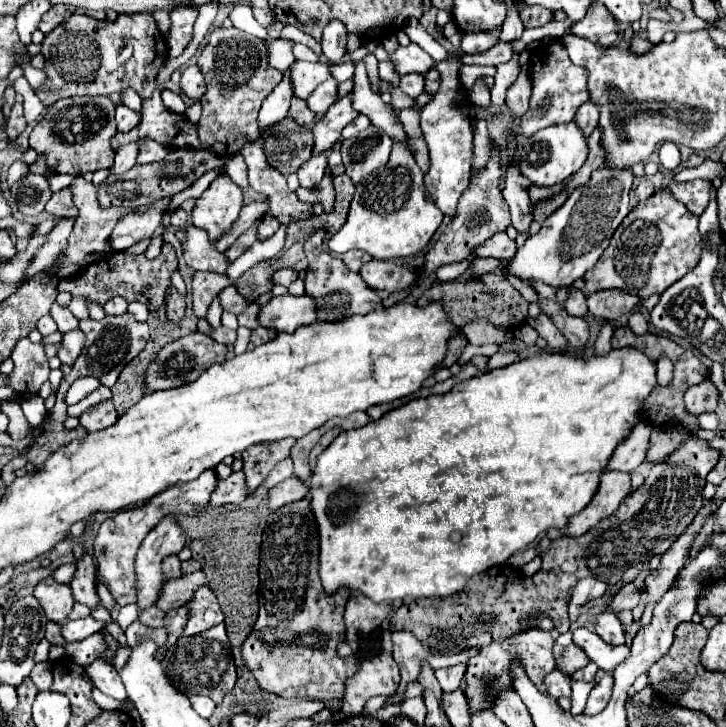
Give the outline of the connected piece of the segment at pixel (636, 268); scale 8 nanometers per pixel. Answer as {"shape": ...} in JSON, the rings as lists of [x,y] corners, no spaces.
{"shape":[[[667,188],[657,190],[649,200],[625,216],[595,268],[579,278],[573,288],[579,288],[585,296],[607,288],[621,288],[637,294],[641,300],[651,294],[661,294],[675,280],[681,280],[687,272],[691,272],[691,268],[697,266],[703,250],[697,222],[699,218],[691,216],[687,206],[679,204]]]}

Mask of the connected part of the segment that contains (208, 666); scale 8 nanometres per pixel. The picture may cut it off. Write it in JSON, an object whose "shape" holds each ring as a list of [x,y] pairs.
{"shape":[[[219,624],[197,636],[181,636],[163,656],[163,668],[171,682],[187,696],[203,694],[209,696],[217,706],[223,702],[225,694],[235,686],[235,664],[225,634],[225,626]]]}

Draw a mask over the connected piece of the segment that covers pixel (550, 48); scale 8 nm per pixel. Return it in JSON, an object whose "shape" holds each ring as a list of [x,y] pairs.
{"shape":[[[551,42],[541,44],[531,52],[531,68],[533,68],[533,94],[531,94],[531,108],[527,114],[519,118],[517,134],[533,136],[537,130],[553,126],[553,124],[565,124],[575,118],[575,112],[581,104],[589,100],[587,92],[587,70],[575,66],[563,44]]]}

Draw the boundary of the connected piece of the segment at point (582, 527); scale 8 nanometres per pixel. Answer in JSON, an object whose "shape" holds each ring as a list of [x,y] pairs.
{"shape":[[[603,472],[601,484],[599,484],[595,496],[591,498],[591,504],[587,504],[587,508],[583,508],[583,512],[571,516],[571,520],[567,520],[569,522],[567,526],[551,528],[549,532],[546,532],[546,536],[549,536],[551,540],[555,540],[559,536],[571,536],[571,538],[583,536],[597,522],[611,516],[629,492],[631,492],[631,476],[629,474]]]}

